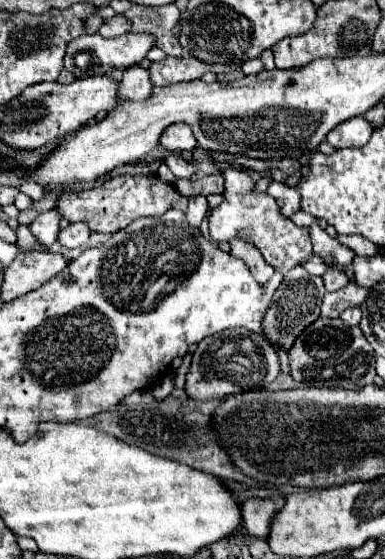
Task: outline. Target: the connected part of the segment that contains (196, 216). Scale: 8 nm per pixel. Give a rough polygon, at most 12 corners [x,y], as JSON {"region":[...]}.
{"region":[[206,196],[188,198],[186,220],[200,226],[208,214]]}

